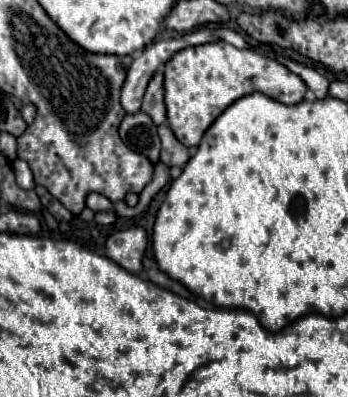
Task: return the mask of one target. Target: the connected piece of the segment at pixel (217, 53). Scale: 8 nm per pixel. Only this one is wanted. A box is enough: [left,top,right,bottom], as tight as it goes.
[165,41,305,149]

